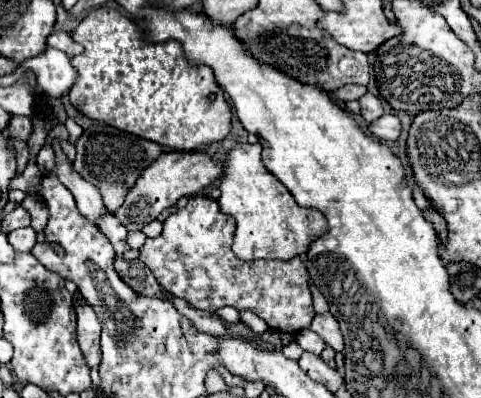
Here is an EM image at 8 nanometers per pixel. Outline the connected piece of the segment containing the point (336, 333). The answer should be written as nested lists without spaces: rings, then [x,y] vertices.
[[[331,312],[317,314],[311,322],[311,330],[317,332],[333,350],[337,350],[337,352],[343,350],[343,336],[339,330],[339,322],[333,318]]]

